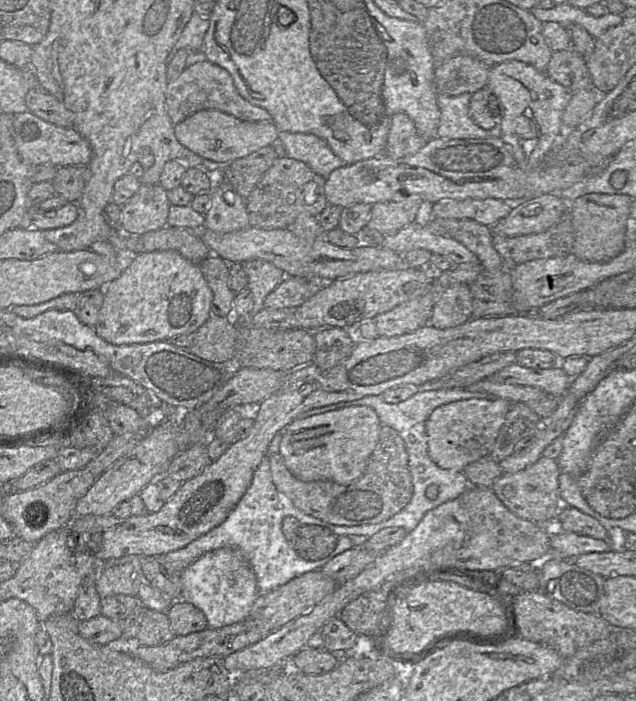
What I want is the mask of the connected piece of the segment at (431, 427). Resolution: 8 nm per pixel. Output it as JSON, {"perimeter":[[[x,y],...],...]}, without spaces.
{"perimeter":[[[474,398],[437,407],[426,421],[431,460],[442,469],[463,471],[468,464],[489,456],[511,404],[501,398]]]}

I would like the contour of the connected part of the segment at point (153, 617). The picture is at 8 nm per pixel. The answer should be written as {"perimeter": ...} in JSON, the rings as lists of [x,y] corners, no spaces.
{"perimeter":[[[147,608],[136,637],[145,646],[158,646],[173,639],[167,613]]]}

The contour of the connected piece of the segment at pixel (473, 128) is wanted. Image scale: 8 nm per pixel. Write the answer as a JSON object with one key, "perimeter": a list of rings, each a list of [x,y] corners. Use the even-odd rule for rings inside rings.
{"perimeter":[[[473,94],[458,96],[439,95],[437,103],[440,122],[437,137],[442,139],[484,139],[497,132],[490,132],[478,126],[470,117],[470,101]]]}

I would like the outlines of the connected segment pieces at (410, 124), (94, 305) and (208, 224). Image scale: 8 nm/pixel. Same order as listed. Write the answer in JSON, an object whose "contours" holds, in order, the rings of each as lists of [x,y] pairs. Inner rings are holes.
{"contours":[[[[405,113],[392,117],[384,155],[401,159],[418,152],[429,140],[419,135],[412,119]]],[[[92,289],[83,293],[68,293],[52,300],[29,306],[13,306],[8,309],[22,318],[34,318],[48,310],[73,311],[85,325],[94,328],[103,305],[103,289]]],[[[218,180],[210,192],[204,193],[209,193],[211,199],[210,208],[204,215],[204,228],[219,233],[228,233],[245,229],[250,226],[245,199],[242,198],[239,194],[237,194],[227,182],[225,182],[224,180]],[[226,191],[235,198],[233,204],[227,204],[224,201],[223,195]]]]}

